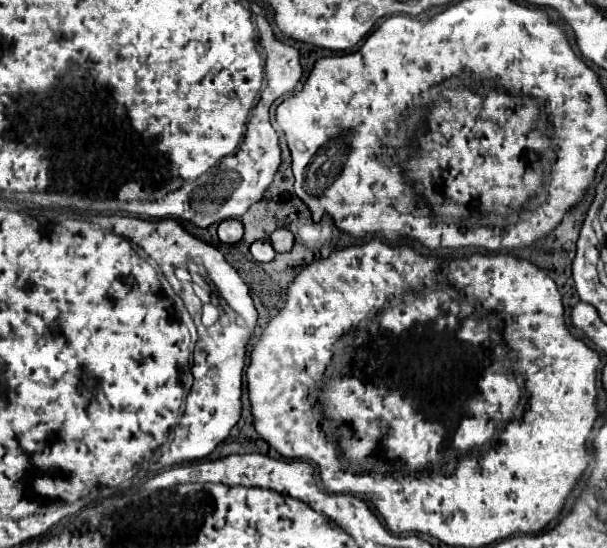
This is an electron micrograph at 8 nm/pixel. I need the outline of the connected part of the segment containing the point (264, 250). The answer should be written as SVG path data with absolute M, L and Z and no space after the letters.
M269 239L255 241L255 243L251 245L251 253L253 253L253 257L255 257L257 261L261 261L261 263L269 263L269 261L275 257L275 249L273 249L273 245L271 245Z

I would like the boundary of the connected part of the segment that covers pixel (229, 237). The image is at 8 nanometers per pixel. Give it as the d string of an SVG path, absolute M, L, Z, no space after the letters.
M227 219L227 221L219 223L217 233L223 243L237 243L243 237L243 223L239 219Z

